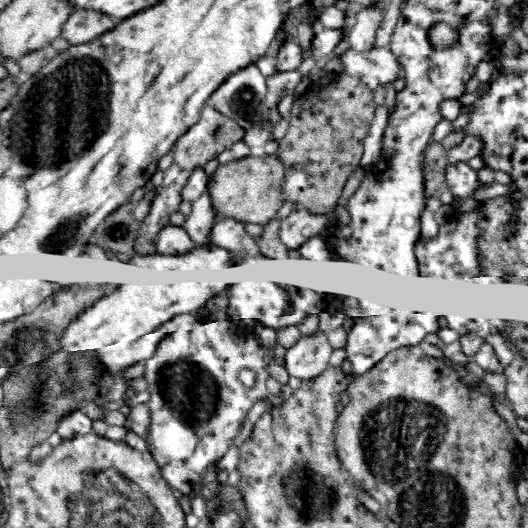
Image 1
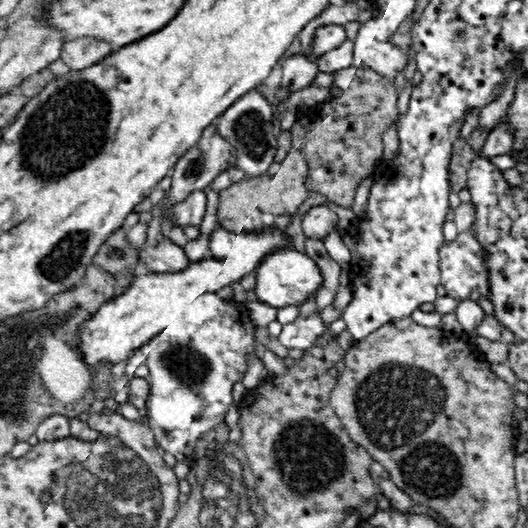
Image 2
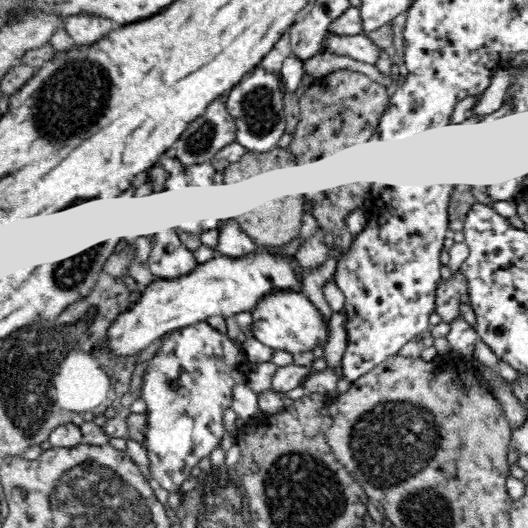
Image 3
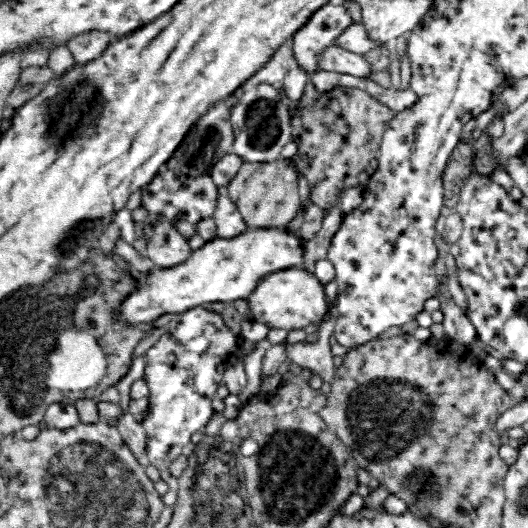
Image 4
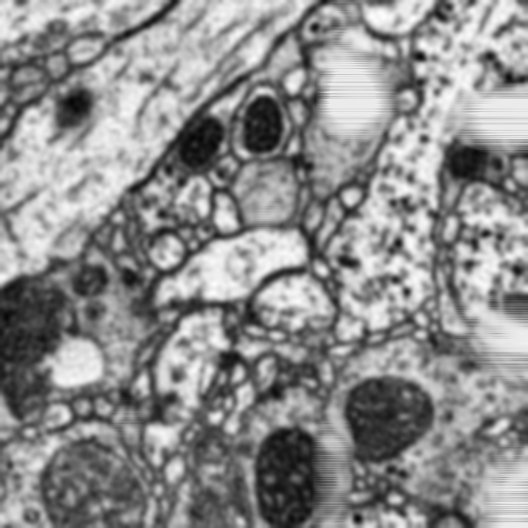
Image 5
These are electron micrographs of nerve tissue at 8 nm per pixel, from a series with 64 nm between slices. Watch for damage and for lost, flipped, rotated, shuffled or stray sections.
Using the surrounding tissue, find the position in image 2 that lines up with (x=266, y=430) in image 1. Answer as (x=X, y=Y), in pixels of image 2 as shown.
(x=264, y=398)

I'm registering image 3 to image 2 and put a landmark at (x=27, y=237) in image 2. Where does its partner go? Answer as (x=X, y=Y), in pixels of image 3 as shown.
(x=32, y=204)

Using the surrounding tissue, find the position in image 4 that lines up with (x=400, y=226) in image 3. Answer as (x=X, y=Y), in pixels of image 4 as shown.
(x=396, y=203)

